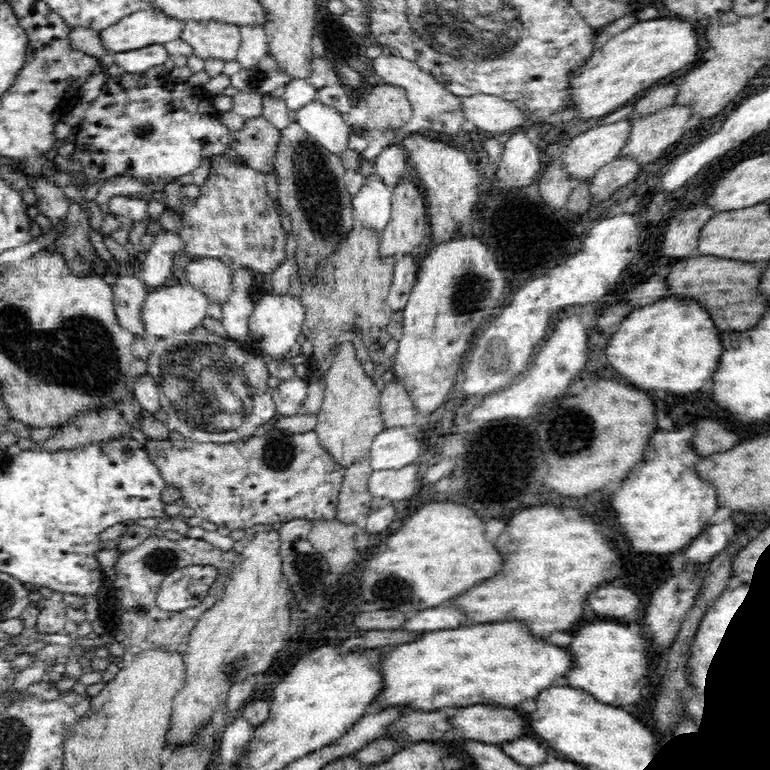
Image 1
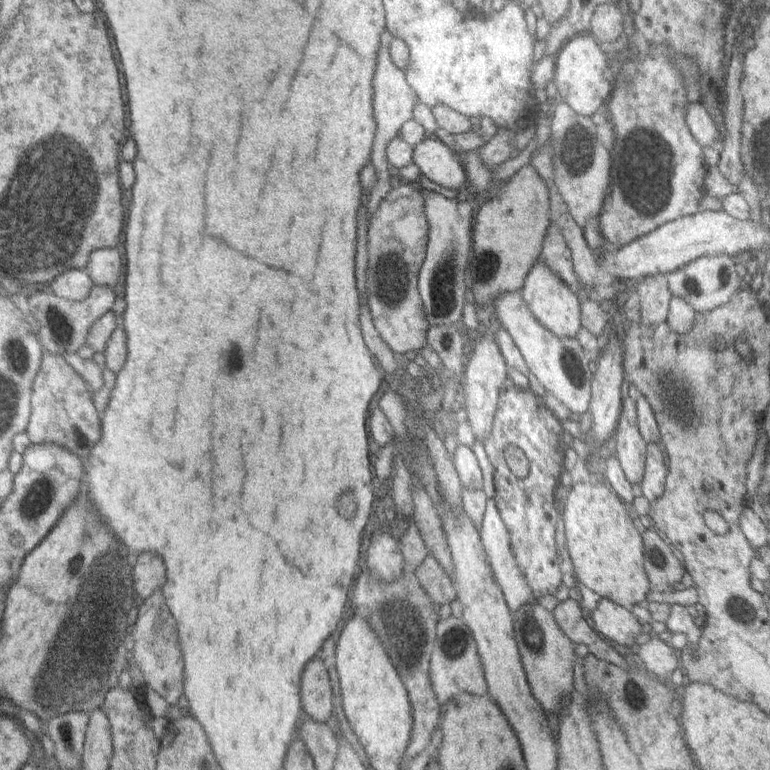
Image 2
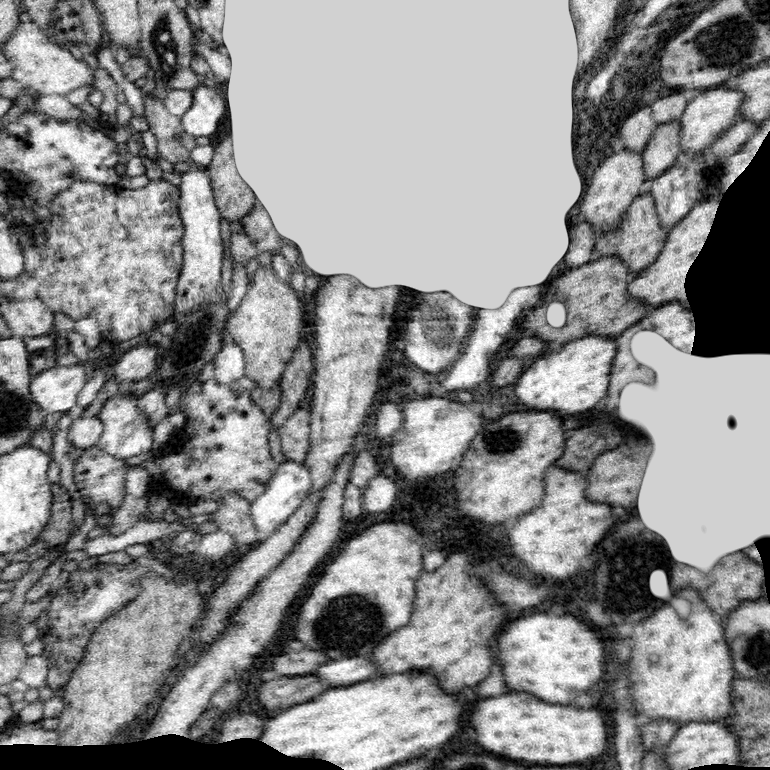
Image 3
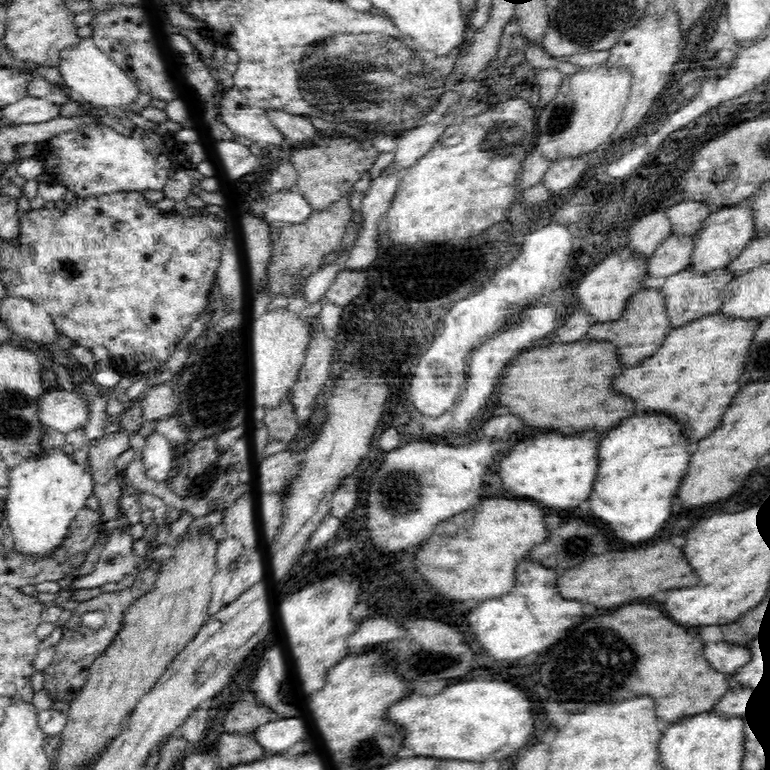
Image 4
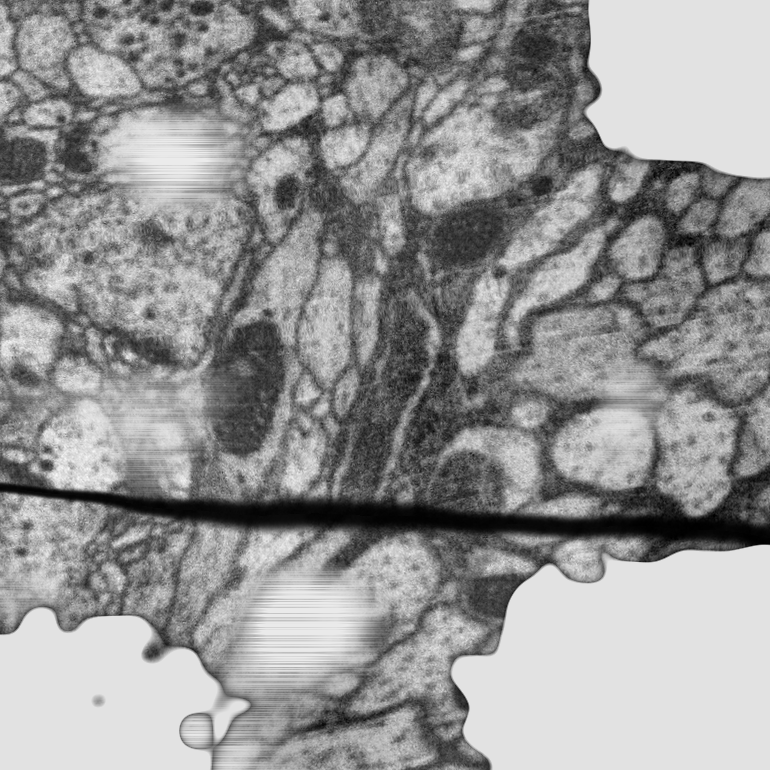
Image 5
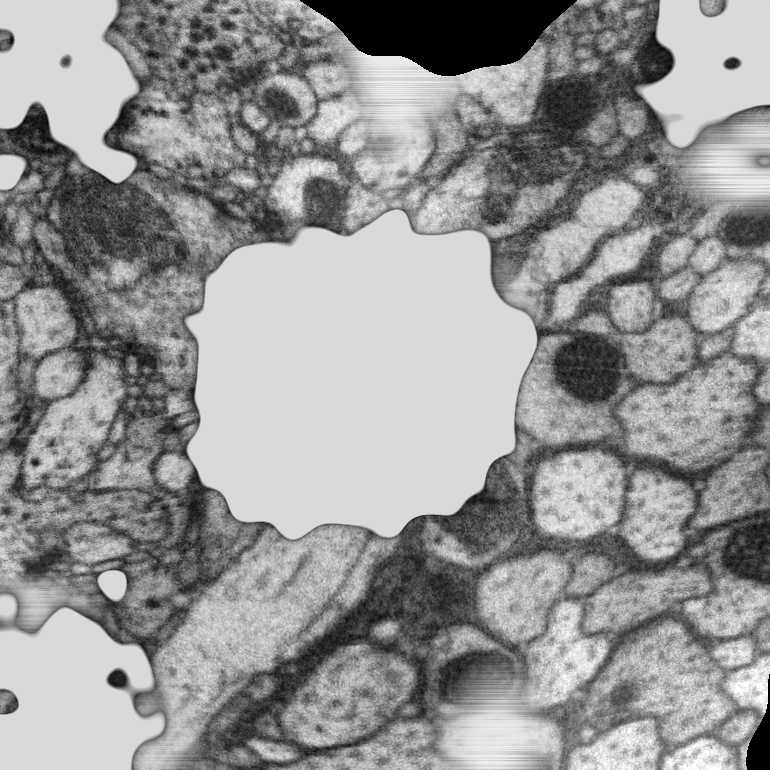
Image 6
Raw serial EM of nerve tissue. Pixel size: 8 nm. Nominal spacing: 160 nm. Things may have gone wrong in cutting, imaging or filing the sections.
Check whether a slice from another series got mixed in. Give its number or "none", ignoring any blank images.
2

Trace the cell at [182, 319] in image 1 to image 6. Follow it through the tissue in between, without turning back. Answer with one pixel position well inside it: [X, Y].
[61, 375]

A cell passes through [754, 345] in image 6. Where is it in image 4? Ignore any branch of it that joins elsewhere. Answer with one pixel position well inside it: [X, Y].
[762, 293]

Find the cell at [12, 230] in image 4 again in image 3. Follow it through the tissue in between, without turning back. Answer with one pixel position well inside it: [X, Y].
[0, 245]

